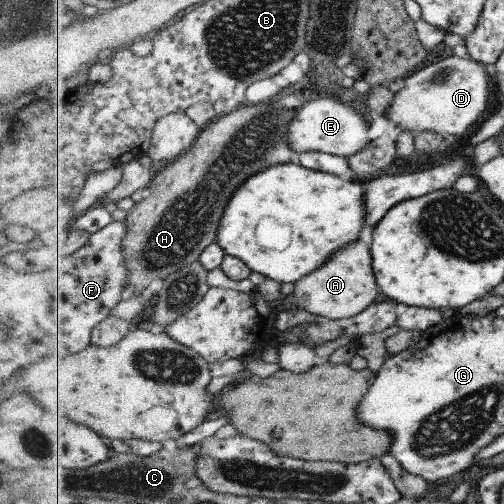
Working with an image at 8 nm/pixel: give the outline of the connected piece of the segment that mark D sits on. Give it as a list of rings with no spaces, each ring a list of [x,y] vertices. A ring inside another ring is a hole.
[[[449,56],[444,60],[422,66],[404,81],[404,86],[395,93],[395,102],[391,106],[391,112],[386,119],[395,122],[401,131],[415,132],[434,131],[446,137],[460,138],[467,134],[473,126],[477,126],[485,116],[493,114],[495,105],[499,102],[499,82],[495,80],[497,70],[493,65],[485,65],[483,62],[475,62],[474,59],[465,60],[458,56]]]

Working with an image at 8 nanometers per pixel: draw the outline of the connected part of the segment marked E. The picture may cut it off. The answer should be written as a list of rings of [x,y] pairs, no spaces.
[[[331,98],[313,99],[297,108],[287,134],[287,142],[298,154],[313,150],[350,158],[374,144],[374,140],[369,138],[369,126],[367,119],[350,106]]]

